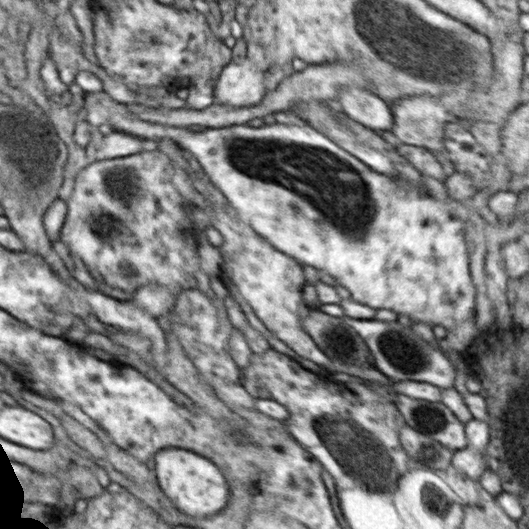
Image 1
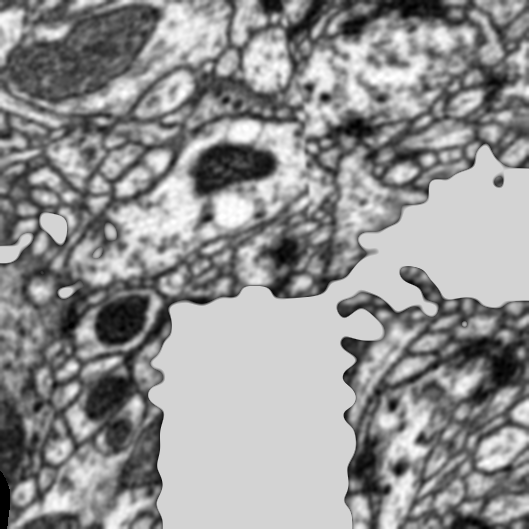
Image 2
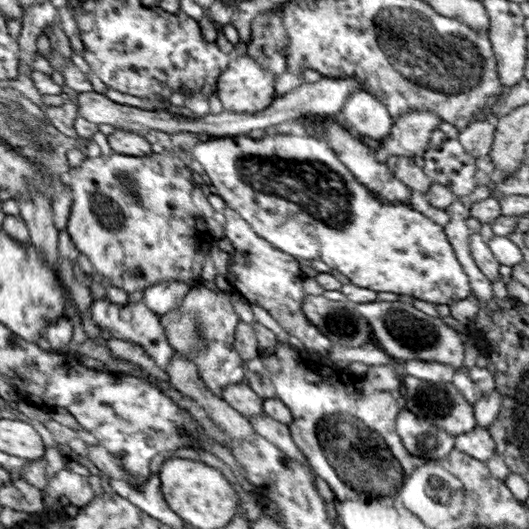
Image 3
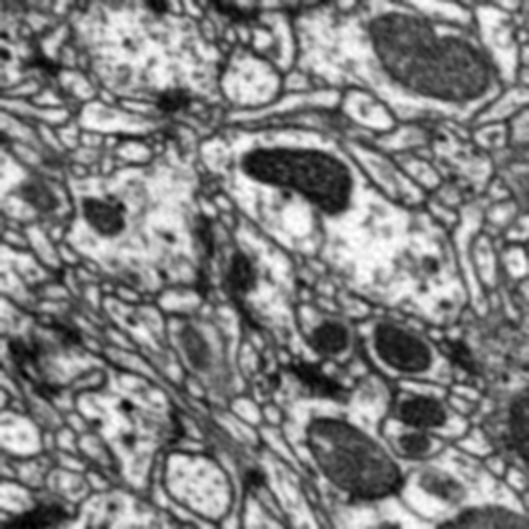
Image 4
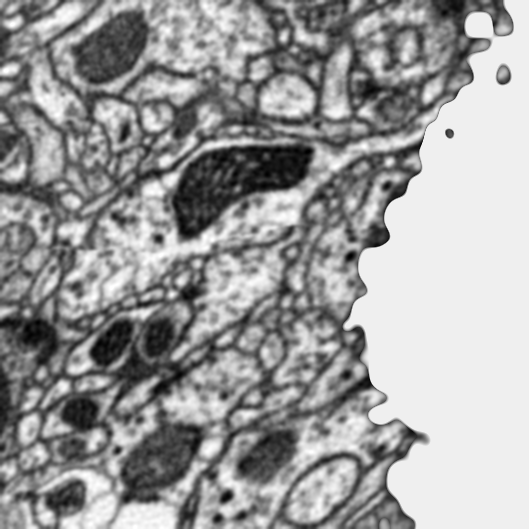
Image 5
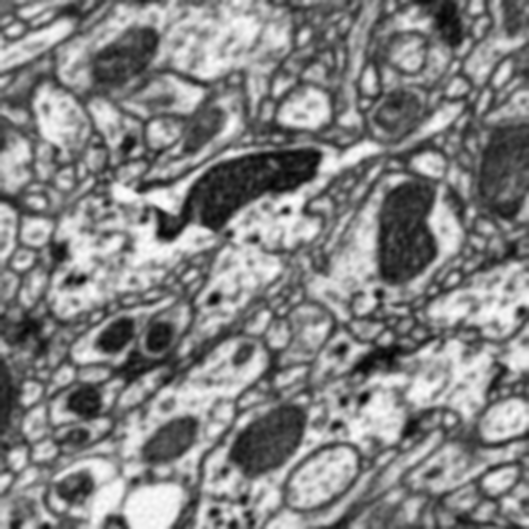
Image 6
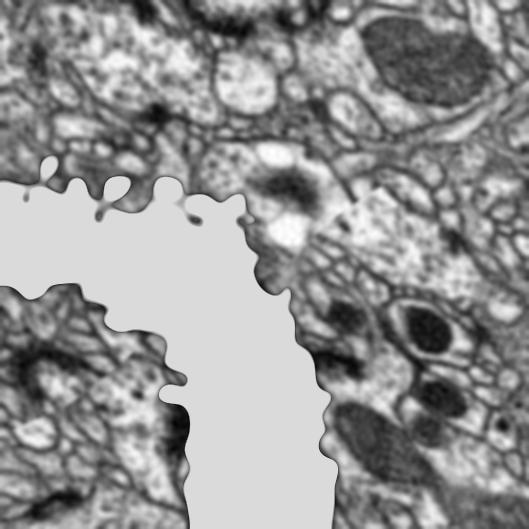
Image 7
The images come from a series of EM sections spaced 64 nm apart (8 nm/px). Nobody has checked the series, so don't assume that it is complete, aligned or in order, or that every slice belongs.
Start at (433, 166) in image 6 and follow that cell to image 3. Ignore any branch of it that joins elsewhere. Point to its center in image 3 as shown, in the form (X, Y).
(125, 141)

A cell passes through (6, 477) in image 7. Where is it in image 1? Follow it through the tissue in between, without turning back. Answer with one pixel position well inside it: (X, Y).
(45, 488)

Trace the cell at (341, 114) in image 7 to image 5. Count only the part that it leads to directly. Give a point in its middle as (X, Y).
(152, 118)

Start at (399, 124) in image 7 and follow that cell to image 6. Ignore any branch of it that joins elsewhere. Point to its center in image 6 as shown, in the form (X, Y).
(206, 35)

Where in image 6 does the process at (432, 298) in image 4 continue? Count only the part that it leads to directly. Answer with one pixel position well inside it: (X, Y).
(128, 234)

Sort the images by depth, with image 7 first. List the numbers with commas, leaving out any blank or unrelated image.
7, 2, 4, 3, 1, 5, 6

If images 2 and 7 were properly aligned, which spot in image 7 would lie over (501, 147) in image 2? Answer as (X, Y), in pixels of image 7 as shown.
(29, 141)

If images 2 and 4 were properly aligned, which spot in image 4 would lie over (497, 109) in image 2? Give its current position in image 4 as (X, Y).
(46, 94)

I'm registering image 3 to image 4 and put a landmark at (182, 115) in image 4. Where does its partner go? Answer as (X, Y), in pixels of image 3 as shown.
(183, 115)

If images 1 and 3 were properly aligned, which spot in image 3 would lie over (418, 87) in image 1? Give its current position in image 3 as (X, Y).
(421, 95)

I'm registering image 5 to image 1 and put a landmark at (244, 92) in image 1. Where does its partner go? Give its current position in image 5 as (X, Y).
(278, 101)

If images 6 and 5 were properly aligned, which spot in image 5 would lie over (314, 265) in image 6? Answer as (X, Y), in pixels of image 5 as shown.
(289, 265)

